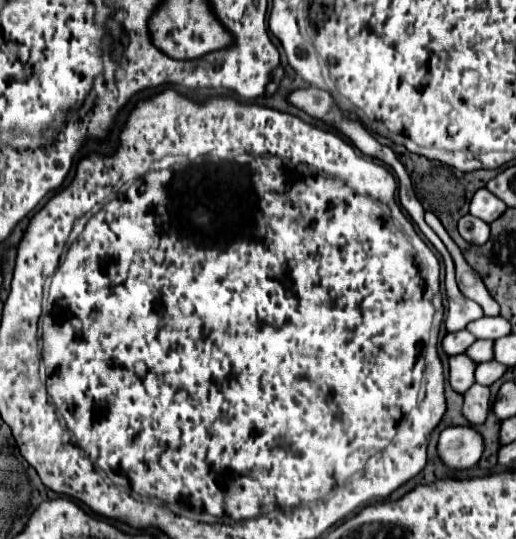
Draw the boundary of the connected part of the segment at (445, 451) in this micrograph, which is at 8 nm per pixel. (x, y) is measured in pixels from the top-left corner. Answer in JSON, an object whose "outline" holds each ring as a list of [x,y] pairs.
{"outline":[[[447,427],[439,437],[439,457],[453,469],[469,469],[483,455],[483,437],[471,427]]]}

